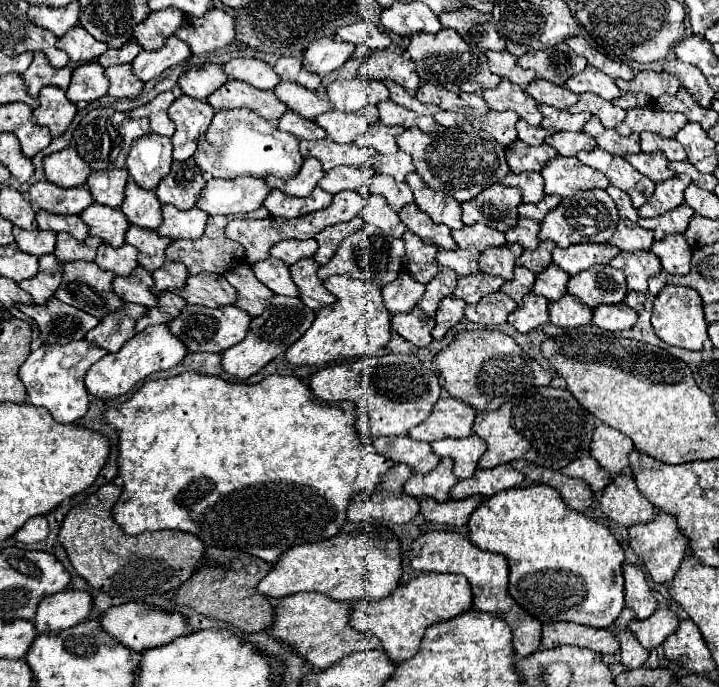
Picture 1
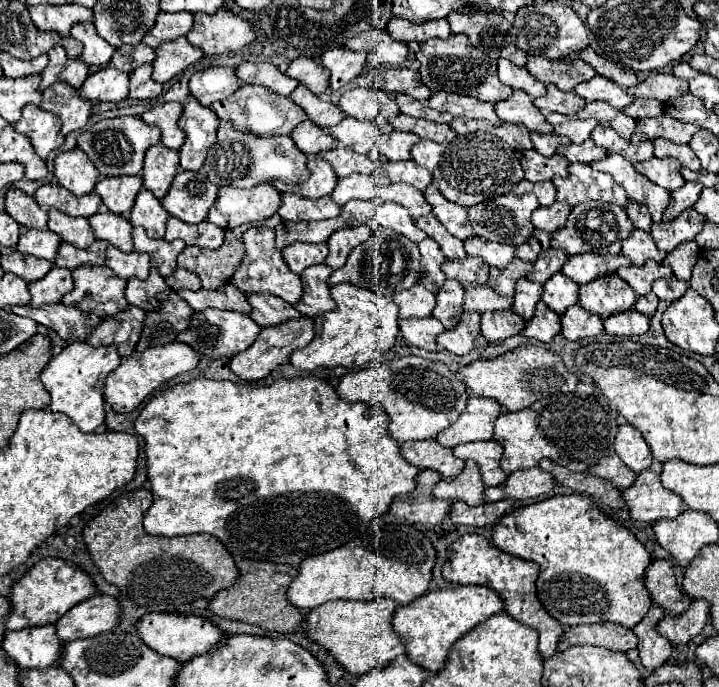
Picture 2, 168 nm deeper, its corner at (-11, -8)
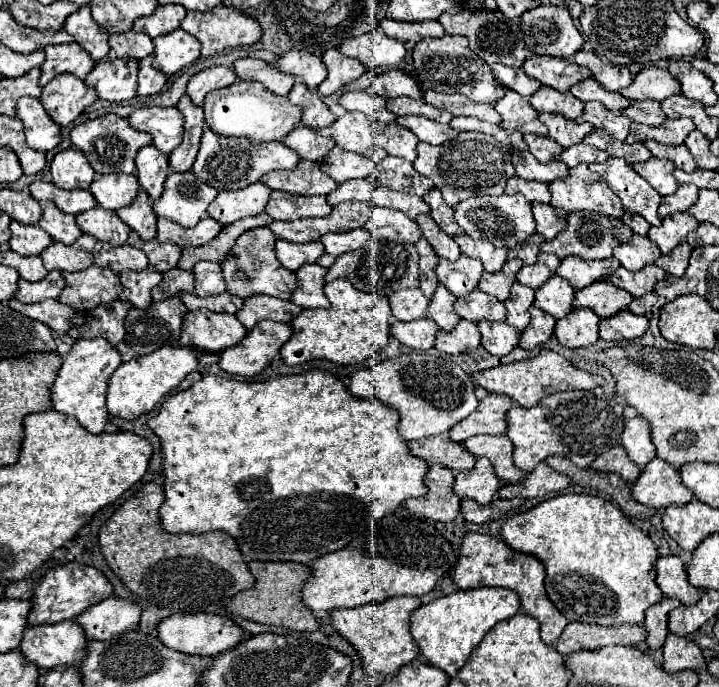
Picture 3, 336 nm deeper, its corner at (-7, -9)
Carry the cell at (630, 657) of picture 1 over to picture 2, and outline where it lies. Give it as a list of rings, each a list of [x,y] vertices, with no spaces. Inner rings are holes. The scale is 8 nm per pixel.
[[[650,607],[646,617],[634,627],[634,633],[638,637],[638,651],[640,651],[640,661],[646,669],[654,671],[658,669],[672,653],[672,645],[666,637],[656,633],[656,623],[664,615],[662,607]]]

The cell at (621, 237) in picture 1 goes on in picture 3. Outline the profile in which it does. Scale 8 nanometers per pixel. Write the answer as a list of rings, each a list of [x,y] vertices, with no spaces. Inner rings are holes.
[[[634,234],[626,244],[620,244],[614,250],[614,258],[618,258],[624,268],[636,272],[648,264],[654,264],[660,258],[660,250],[648,236]]]

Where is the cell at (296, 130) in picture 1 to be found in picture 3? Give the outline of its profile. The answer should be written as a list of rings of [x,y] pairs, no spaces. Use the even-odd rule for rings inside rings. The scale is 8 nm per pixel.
[[[298,126],[284,138],[284,144],[292,148],[302,160],[318,162],[334,148],[336,142],[332,138],[320,136],[316,130],[308,126]]]

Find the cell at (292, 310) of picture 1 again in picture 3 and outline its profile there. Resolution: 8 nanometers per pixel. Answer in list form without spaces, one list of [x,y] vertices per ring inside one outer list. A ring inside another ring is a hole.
[[[264,320],[248,330],[244,342],[240,342],[236,348],[224,350],[218,364],[224,372],[234,376],[256,376],[272,362],[272,358],[290,338],[290,324]]]

